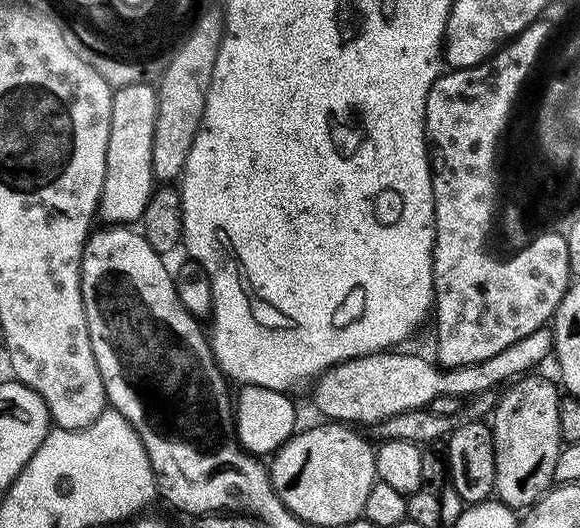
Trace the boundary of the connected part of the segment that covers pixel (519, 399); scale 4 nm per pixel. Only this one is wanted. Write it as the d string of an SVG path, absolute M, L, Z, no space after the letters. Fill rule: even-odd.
M526 374L510 383L500 393L497 406L491 413L493 453L495 454L495 496L501 503L514 510L528 510L549 491L554 483L555 462L563 447L559 430L559 406L563 399L558 385L544 380L538 374Z

